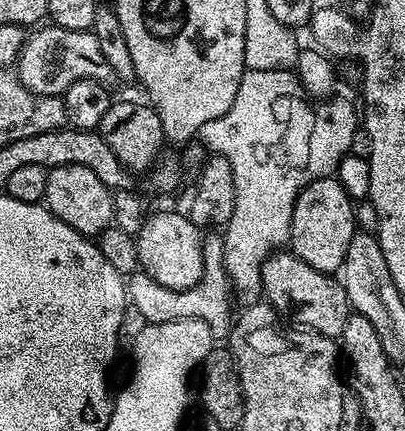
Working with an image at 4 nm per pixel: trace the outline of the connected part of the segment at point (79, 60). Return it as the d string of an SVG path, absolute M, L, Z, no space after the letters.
M57 26L49 27L34 30L39 32L31 31L26 37L26 43L22 45L22 51L18 53L18 80L25 88L32 90L32 94L61 97L68 86L81 80L106 82L111 79L108 61L104 58L100 42L96 42L93 31L73 32Z

